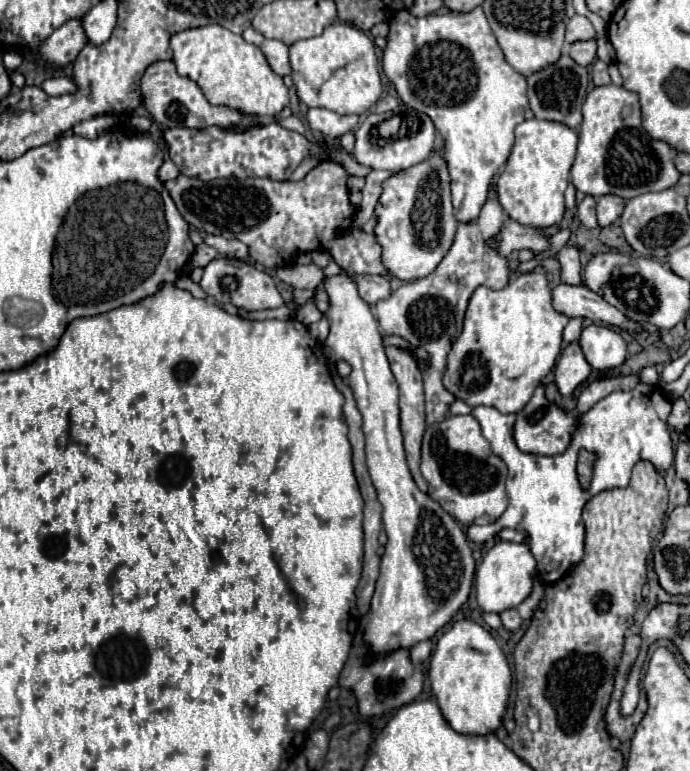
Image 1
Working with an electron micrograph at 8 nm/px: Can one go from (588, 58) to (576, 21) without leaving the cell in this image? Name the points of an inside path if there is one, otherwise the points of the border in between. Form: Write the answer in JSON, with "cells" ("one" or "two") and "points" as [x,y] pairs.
{"cells":"two","points":[[567,47],[569,45],[572,45],[574,42],[595,39]]}

